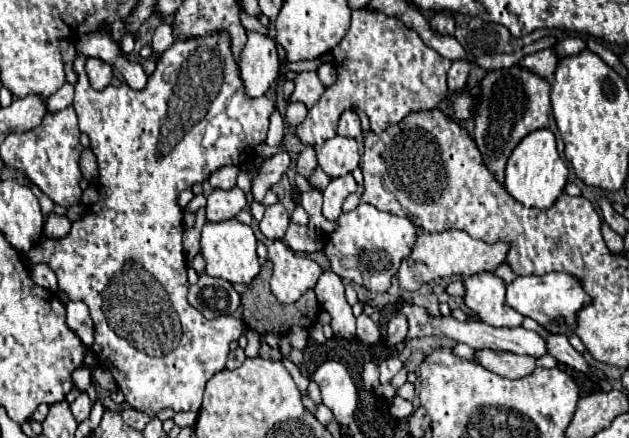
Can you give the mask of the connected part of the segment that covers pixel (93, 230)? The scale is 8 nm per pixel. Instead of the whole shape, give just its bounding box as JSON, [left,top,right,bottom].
[25,32,277,416]

